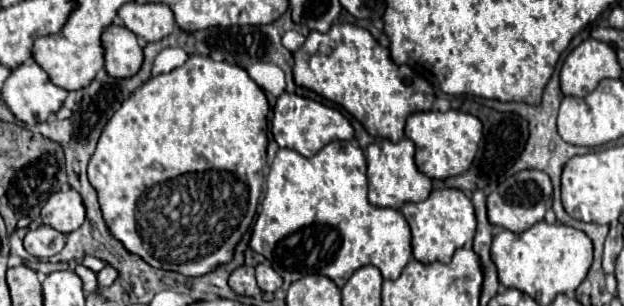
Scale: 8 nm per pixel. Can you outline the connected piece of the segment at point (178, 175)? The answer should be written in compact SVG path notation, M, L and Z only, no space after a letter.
M218 52L218 58L211 55L190 55L183 66L179 66L167 74L159 74L155 78L149 78L141 88L137 88L121 104L121 108L113 114L113 118L103 128L97 150L91 156L89 170L87 170L89 182L97 190L101 214L103 214L103 220L105 220L111 236L115 236L115 240L119 240L125 246L125 250L135 252L153 268L173 270L173 272L179 272L185 276L205 276L207 272L213 272L215 268L219 268L219 264L227 264L233 260L233 252L235 252L237 244L243 240L243 236L247 234L247 230L255 218L261 190L263 190L263 168L267 164L267 112L269 112L269 104L267 104L263 90L249 78L249 74L239 66L231 66L223 59L220 60L220 53Z

